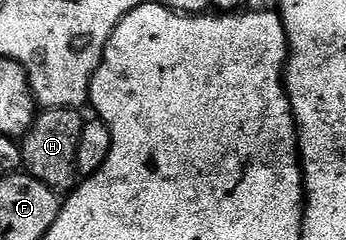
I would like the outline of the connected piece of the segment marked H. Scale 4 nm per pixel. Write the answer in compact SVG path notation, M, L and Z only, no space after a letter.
M47 108L38 111L28 132L19 140L24 171L58 194L72 192L79 183L79 134L83 134L86 122L86 117L81 114L76 108Z

